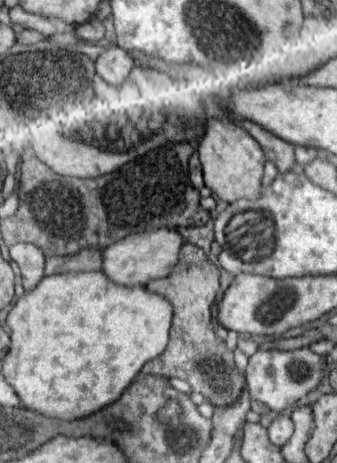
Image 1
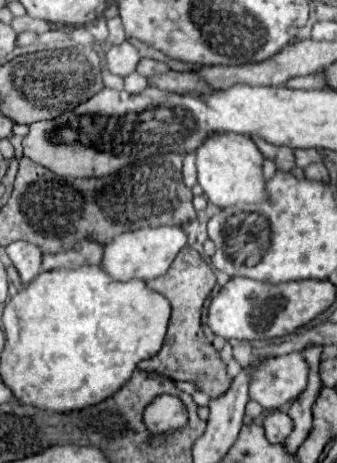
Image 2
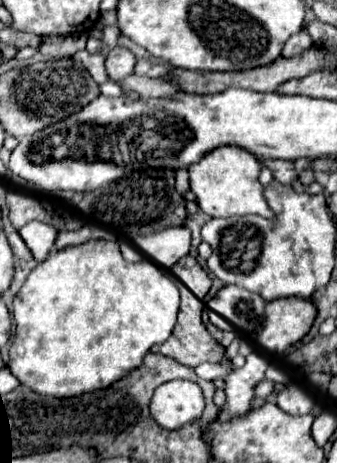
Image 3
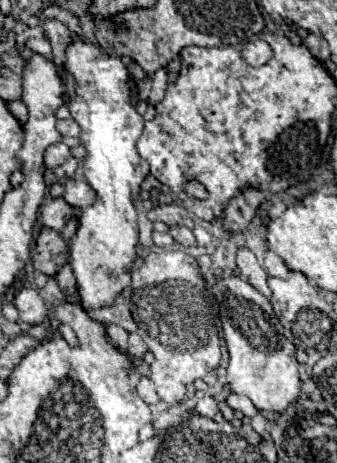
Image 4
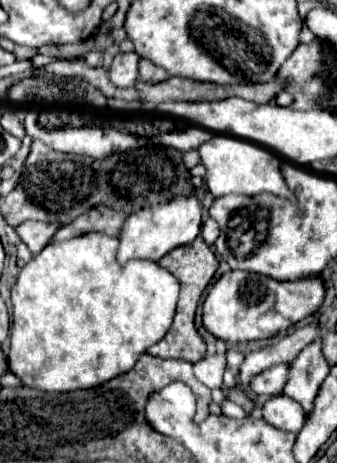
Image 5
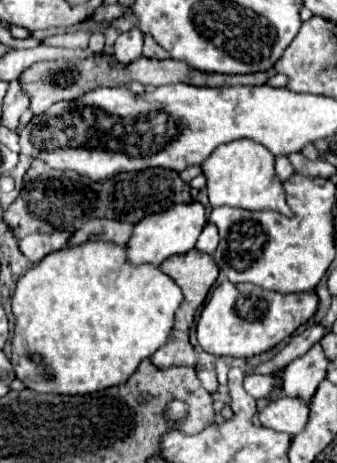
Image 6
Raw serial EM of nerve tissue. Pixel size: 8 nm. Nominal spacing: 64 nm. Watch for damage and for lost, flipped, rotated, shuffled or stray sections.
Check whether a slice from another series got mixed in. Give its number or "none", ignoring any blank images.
4

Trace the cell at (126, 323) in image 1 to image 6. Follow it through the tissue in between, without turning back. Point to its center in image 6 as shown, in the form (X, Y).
(84, 319)

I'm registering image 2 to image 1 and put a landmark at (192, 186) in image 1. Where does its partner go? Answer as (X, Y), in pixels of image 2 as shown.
(186, 188)

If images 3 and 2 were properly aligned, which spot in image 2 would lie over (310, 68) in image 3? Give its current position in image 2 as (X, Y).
(313, 64)

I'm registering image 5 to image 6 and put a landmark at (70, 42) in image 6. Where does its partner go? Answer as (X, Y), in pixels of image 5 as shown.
(66, 62)

